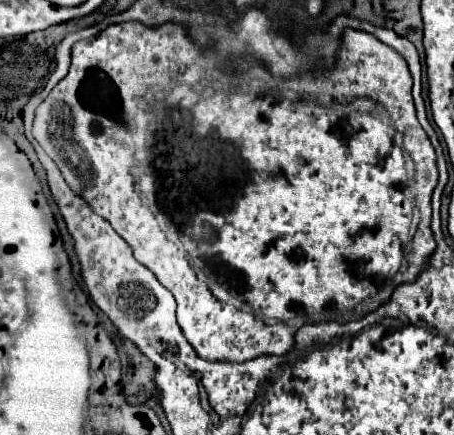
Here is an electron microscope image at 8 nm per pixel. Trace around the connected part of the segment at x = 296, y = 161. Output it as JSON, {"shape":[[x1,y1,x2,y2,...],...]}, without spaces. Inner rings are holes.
{"shape":[[121,22,121,24,111,24,111,26,107,26,103,32,99,32,95,38,91,38,91,40,81,40,81,42,77,42,75,44,75,48,73,48,73,54,71,54,71,68,69,68,69,74,51,90,51,94,47,96,47,100,37,108,37,118,35,118,35,124,33,124,33,136,35,136,35,140,41,144,41,148,47,152,47,156,59,166,59,170,61,170,61,174,63,174,63,178,65,178,65,182,69,184,69,188,77,194,77,196,81,196,89,206,91,206,91,210,95,212,95,214,99,214,101,218,105,218,111,226,113,226,113,230,133,248,133,256,137,258,137,262,141,262,143,266,147,266,153,274,155,274,155,278,167,288,167,290,171,290,173,292,173,296,175,296,175,300,177,300,177,322,179,322,179,326,181,326,181,330,183,330,183,336,187,338,187,342,195,348,195,352,199,354,199,356,205,356,205,360,231,360,231,362,243,362,243,360,251,360,251,358,255,358,255,356,261,356,261,354,285,354,285,352,289,352,291,348,293,348,293,336,295,336,295,332,297,332,297,328,299,326,303,326,301,322,323,322,323,320,337,320,337,322,349,322,351,318,359,318,363,312,357,312,357,314,351,314,351,312,355,312,355,308,353,306,361,306,367,298,375,298,377,296,377,306,381,304,381,302,385,302,387,298,389,298,389,294,391,292,377,292,377,286,381,286,381,284,385,284,385,280,389,278,389,274,393,276,397,270,399,270,399,266,401,266,401,262,403,262,403,244,407,242,407,232,409,232,409,226,411,226,411,218,413,218,413,198,415,200,414,205,417,210,419,210,419,216,421,216,421,222,417,224,417,232,415,232,415,236,412,237,410,241,413,242,413,252,409,254,409,258,407,258,407,262,405,262,405,266,395,274,395,278,391,278,389,280,389,284,391,286,397,286,397,284,401,284,401,282,411,282,411,280,415,280,415,276,421,272,421,268,423,268,423,264,425,264,425,260,427,260,427,256,435,250,435,240,433,240,433,232,431,232,431,228,429,228,429,222,431,222,431,192,433,192,433,188,435,188,435,184,437,184,437,168,435,168,435,150,431,148,431,142,429,142,429,138,427,138,427,134,423,132,423,128,421,128,421,124,417,122,417,116,415,116,415,104,413,104,413,98,411,98,411,74,407,72,407,64,405,64,405,60,403,60,403,56,399,56,393,48,387,48,383,42,379,42,375,36,371,36,371,34,365,34,365,32,359,32,359,30,345,30,345,34,343,34,343,46,341,46,341,50,337,52,337,60,336,66,331,72,328,73,319,73,322,79,320,82,325,84,319,84,319,92,317,92,317,78,307,78,307,76,303,76,303,78,299,78,299,80,281,80,281,78,273,78,269,72,265,72,261,66,251,66,249,70,247,70,247,74,243,74,243,76,239,76,239,78,225,78,225,74,221,74,219,70,210,70,213,64,209,64,207,58,203,57,215,57,215,53,211,46,201,46,197,43,191,42,189,38,187,38,187,34,185,34,185,30,181,28,181,26,175,26,175,24,165,24,165,26,159,26,159,28,149,28,149,26,145,26,145,24,139,24,139,22],[355,98,369,98,369,100,373,102,379,102,381,104,382,111,380,113,373,113,370,112,376,118,373,118,371,114,361,114,359,110,355,110,357,108,357,104,351,104,354,102],[381,120,388,122,391,126,394,127,395,124,395,131,402,134,402,141,401,147,396,145,393,142,393,138,391,138,391,130,389,130,389,126,385,124,385,122,381,122],[407,152,409,156,411,156,411,160,413,160,413,164,415,164,415,195,413,192,414,183,411,184,411,190,408,190,409,180,407,180,407,172,405,172,405,156,403,153],[160,208,179,208,179,218,187,224,187,226,193,226,193,222,195,222,195,218,199,218,199,214,201,212,211,212,211,214,221,214,221,216,225,216,227,220,215,220,215,222,209,222,209,226,213,226,213,236,207,236,209,240,209,244,215,248,215,252,217,252,217,256,219,256,219,260,221,260,221,264,225,264,225,270,231,270,231,272,219,272,219,274,213,274,213,278,209,280,209,284,213,286,223,286,229,294,231,294,231,298,235,298,235,300,239,300,239,302,221,302,221,300,217,300,215,296,213,296,213,292,209,290,209,286,205,284,205,282,201,282,199,278,197,278,197,274,195,274,195,270,193,270,193,266,189,264,189,260,187,260,187,254,183,252,182,244,181,244,181,231,177,224,177,212,165,212,162,211],[233,306,251,306,251,310,255,312,255,314,259,314,259,316,263,316,263,318,275,318,275,320,279,320,279,322,273,322,273,324,267,324,267,322,263,322,263,320,259,320,253,312,243,312,243,310,239,310,239,308,233,308]]}

